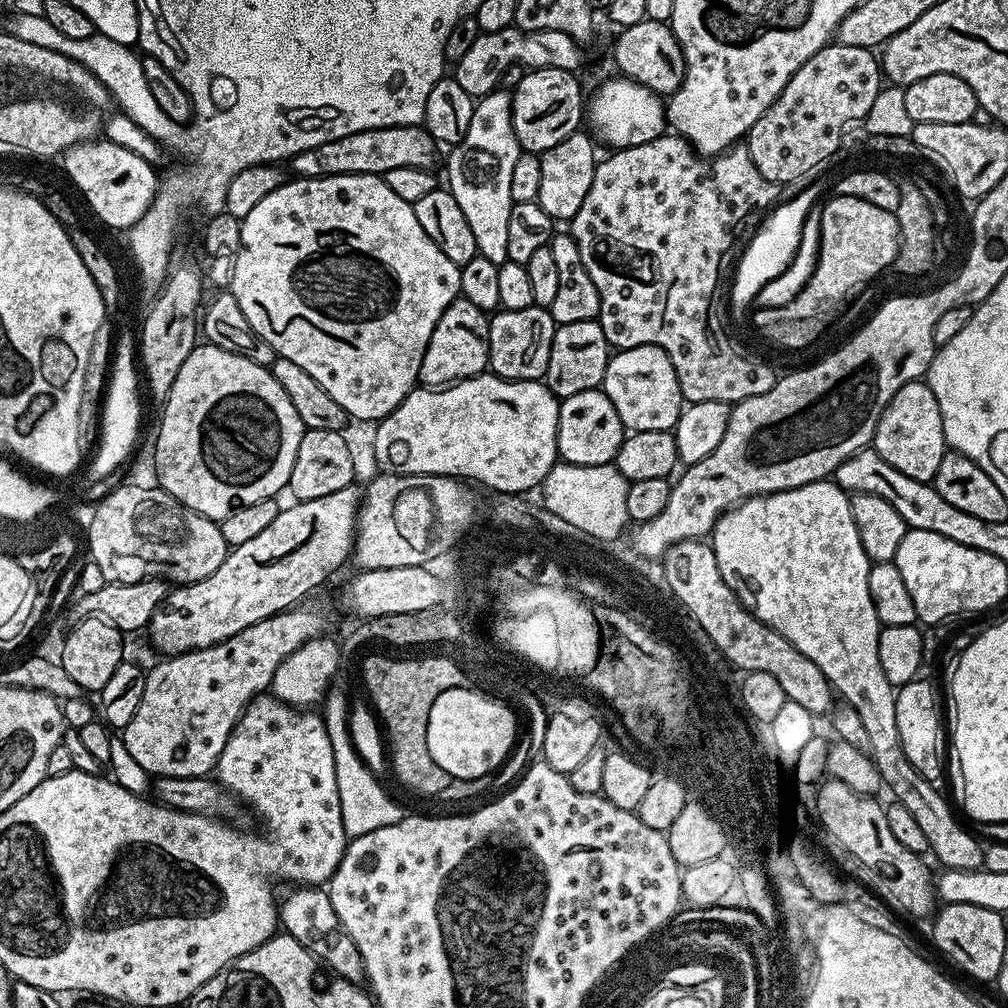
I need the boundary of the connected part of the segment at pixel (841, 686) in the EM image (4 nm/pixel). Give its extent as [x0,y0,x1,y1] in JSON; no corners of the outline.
[710,479,984,870]

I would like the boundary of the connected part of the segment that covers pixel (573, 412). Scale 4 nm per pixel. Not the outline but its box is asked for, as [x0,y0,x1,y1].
[556,388,626,466]

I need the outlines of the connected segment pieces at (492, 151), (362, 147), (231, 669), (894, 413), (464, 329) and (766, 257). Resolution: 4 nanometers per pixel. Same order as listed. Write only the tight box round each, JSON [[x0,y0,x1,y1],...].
[[446,91,522,265],[290,124,438,178],[122,606,325,778],[871,379,946,484],[419,298,489,386],[728,182,823,322]]

